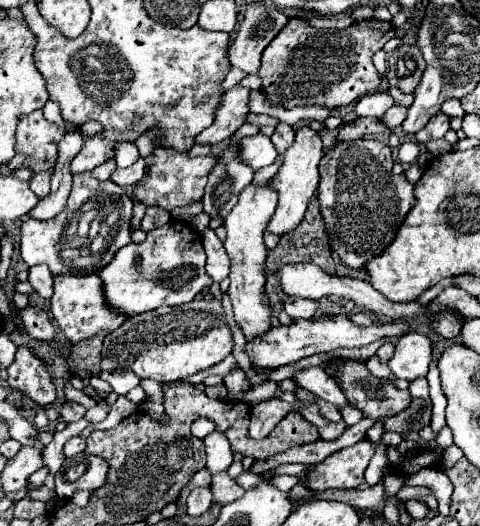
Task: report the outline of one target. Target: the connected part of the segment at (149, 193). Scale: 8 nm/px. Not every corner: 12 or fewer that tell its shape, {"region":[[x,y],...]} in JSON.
{"region":[[147,157],[135,197],[167,211],[203,197],[215,157]]}

